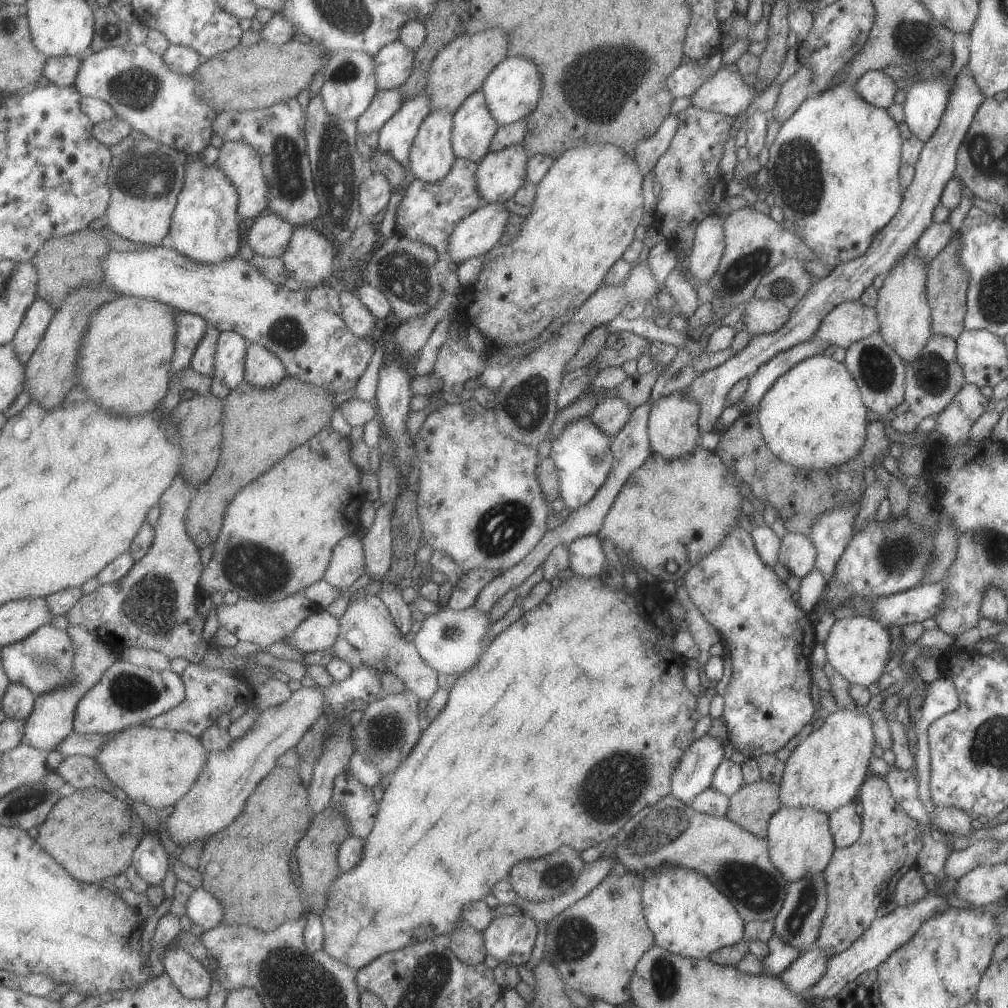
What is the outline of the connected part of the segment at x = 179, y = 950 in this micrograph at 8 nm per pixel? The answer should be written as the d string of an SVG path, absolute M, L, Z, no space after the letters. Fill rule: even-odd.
M176 944L163 953L163 964L174 984L188 998L208 998L213 990L214 977L211 970L194 954Z

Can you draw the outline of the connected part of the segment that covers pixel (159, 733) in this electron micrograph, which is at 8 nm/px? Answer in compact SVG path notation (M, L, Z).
M145 723L118 733L116 739L112 738L104 746L96 760L100 761L104 774L123 788L134 801L143 802L160 811L166 806L176 806L200 781L210 760L210 751L204 746L201 737L189 732L160 729Z

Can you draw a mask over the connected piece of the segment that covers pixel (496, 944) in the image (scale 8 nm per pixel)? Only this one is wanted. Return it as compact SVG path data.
M527 913L501 915L485 931L486 946L500 962L517 968L530 962L538 942L538 921Z

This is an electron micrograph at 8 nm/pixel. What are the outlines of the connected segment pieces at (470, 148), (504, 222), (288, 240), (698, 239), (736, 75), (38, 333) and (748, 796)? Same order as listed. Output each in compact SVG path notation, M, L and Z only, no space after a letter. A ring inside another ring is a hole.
M485 88L478 90L455 115L453 143L459 158L484 162L501 125L494 118Z
M505 202L489 203L466 218L450 238L453 262L464 264L470 258L487 256L502 244L502 236L510 222L510 210Z
M269 211L255 221L246 233L246 241L256 254L284 257L290 250L296 229L292 222L288 222L276 212Z
M718 214L704 218L695 230L688 271L700 283L714 276L725 252L723 221Z
M722 67L690 96L690 101L692 107L700 110L737 117L760 96L754 85L742 80L739 71L731 72Z
M38 298L30 308L14 340L24 364L27 365L34 358L34 354L37 353L44 337L48 334L52 321L57 317L57 311L50 302L42 298Z
M760 779L758 782L745 782L729 797L727 817L754 836L766 839L769 820L782 807L780 785Z

